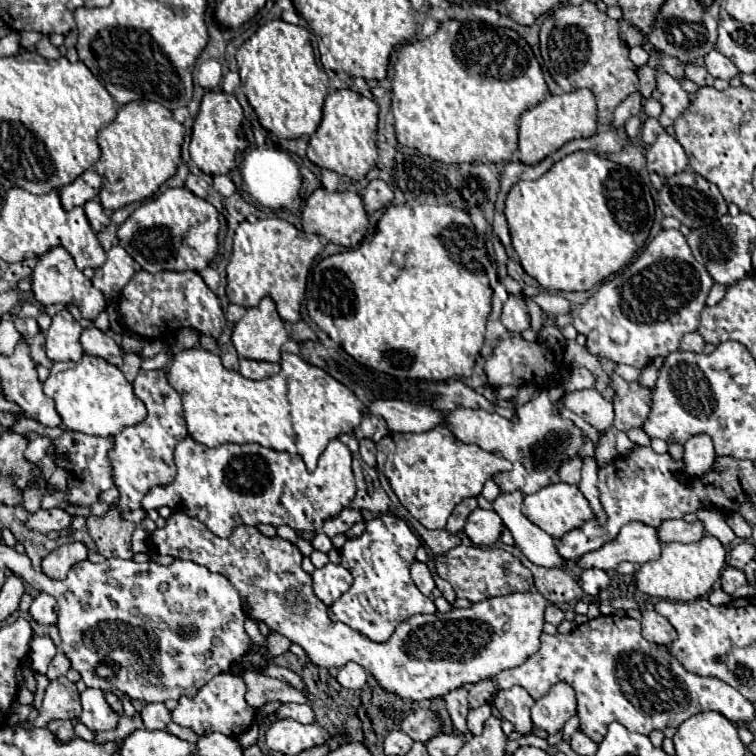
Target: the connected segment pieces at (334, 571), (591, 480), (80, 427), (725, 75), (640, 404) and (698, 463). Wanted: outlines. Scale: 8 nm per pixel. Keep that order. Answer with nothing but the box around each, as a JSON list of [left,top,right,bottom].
[[313,563,353,605],[579,457,605,523],[43,355,147,437],[703,49,739,81],[597,357,651,431],[683,433,715,475]]

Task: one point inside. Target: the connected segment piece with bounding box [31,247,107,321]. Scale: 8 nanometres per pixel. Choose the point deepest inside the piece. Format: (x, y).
(56, 279)

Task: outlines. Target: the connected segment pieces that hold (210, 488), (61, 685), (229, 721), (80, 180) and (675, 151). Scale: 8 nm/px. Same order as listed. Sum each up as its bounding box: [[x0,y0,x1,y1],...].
[[143,437,355,539],[35,675,81,727],[171,673,255,737],[59,169,103,211],[647,133,687,177]]

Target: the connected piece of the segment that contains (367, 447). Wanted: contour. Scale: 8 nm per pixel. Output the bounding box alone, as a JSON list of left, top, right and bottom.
[359,437,375,467]

